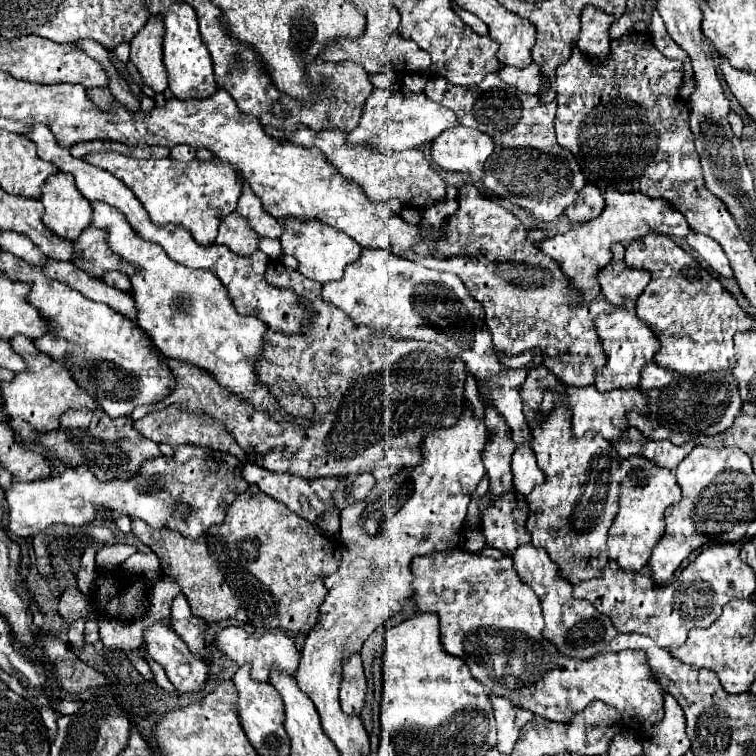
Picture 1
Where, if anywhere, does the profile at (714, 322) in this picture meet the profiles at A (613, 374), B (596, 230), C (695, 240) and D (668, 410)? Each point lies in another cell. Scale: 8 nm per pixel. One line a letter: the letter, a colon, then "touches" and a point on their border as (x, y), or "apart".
A: touches (650, 328)
B: touches (653, 232)
C: touches (708, 269)
D: touches (688, 374)

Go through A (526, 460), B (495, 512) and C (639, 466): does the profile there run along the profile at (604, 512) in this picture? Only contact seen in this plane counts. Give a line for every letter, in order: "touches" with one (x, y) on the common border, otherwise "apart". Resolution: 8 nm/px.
A: touches (539, 467)
B: touches (526, 519)
C: touches (616, 513)

